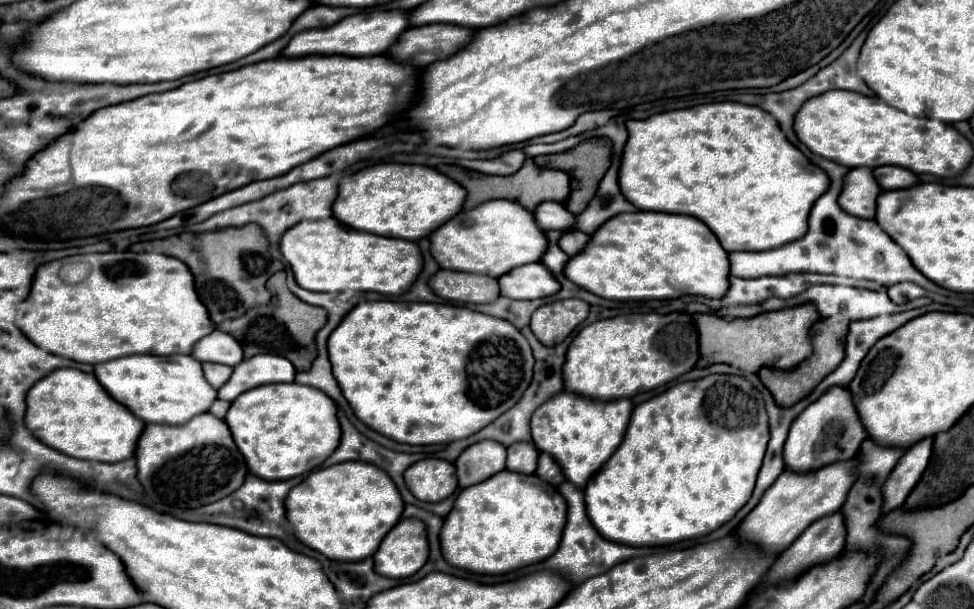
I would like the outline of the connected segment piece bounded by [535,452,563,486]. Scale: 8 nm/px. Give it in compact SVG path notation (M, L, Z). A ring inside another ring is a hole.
M545 452L539 456L539 466L537 466L535 474L555 486L559 486L563 482L563 472L559 472L559 464L555 464L555 460L551 460L551 456L547 456Z

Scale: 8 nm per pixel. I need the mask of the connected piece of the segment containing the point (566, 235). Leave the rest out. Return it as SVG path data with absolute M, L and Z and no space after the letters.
M567 230L567 232L563 232L563 236L559 238L559 248L561 248L565 254L575 256L575 254L579 254L579 252L585 248L587 242L589 242L589 236L587 236L587 234L583 234L583 232L579 232L579 230Z

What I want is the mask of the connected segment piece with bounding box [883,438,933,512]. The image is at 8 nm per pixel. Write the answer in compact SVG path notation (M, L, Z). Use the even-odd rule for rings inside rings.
M933 438L921 440L919 444L915 444L915 448L909 448L901 456L901 460L897 462L897 466L893 468L891 476L883 486L883 498L885 498L883 512L891 512L905 502L913 486L919 482L923 468L927 468L929 464L931 444L933 444Z

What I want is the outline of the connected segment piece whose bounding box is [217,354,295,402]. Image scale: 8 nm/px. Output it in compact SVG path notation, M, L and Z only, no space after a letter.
M257 354L233 368L227 384L217 390L217 398L233 402L239 394L255 386L271 382L293 382L293 378L295 368L287 358L275 354Z

